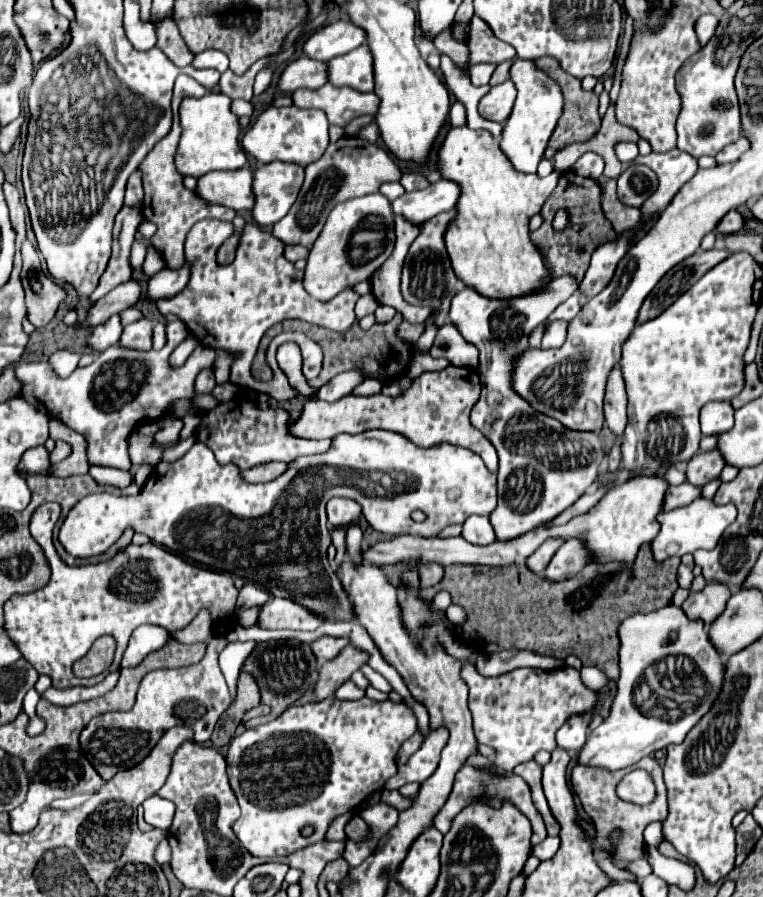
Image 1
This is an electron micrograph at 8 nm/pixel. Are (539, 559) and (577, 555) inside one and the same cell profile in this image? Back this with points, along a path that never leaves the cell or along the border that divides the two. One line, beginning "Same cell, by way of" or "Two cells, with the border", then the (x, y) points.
Two cells, with the border (542, 577), (545, 568), (549, 565), (549, 562), (552, 560), (552, 557), (555, 555), (555, 552), (557, 552), (557, 550), (564, 544), (564, 541)

